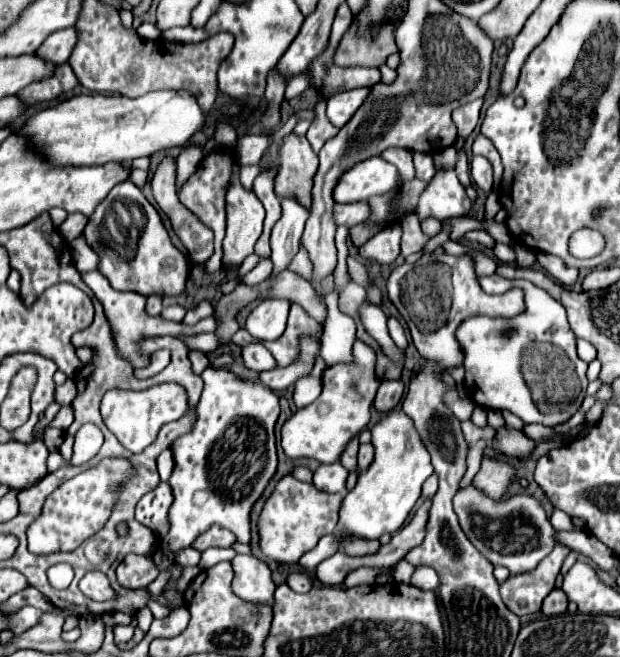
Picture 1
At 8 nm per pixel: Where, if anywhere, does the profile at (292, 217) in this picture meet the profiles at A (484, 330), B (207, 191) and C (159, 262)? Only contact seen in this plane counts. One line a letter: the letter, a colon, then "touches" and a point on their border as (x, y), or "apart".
A: apart
B: apart
C: apart

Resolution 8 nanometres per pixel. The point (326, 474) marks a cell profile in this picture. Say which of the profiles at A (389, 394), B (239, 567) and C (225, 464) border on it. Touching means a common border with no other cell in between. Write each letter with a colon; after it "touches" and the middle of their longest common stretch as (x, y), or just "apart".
A: apart
B: apart
C: apart

